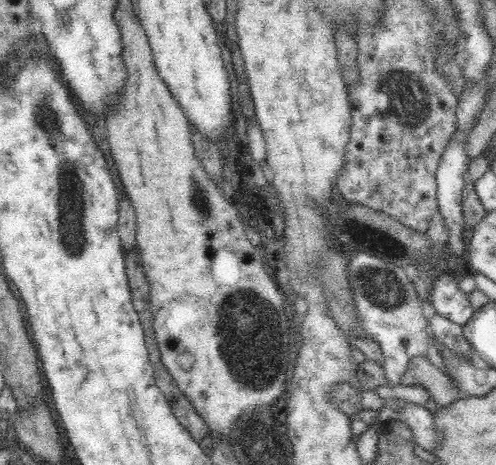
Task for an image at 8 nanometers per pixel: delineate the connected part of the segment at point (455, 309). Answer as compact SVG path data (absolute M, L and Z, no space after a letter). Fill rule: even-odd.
M446 270L433 282L430 292L431 311L464 326L475 311L468 301L468 294L458 288L454 273Z

